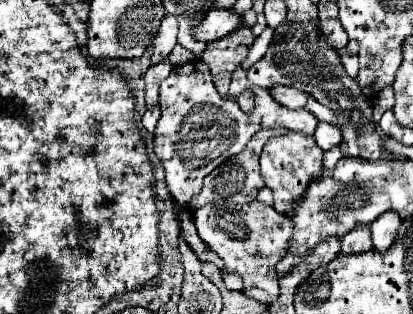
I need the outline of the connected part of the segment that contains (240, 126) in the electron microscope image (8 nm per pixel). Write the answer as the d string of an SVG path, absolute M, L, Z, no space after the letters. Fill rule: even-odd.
M266 28L252 44L246 60L232 74L228 98L222 98L216 92L210 78L210 70L206 68L206 64L202 64L202 60L176 66L174 72L170 72L166 80L162 80L160 84L162 116L154 130L154 152L166 170L168 190L180 208L188 208L192 196L202 190L202 180L210 172L214 172L222 162L242 152L258 130L284 126L304 136L312 136L316 132L318 118L312 112L308 112L306 108L304 110L282 108L270 96L270 90L252 86L250 80L246 78L248 68L254 66L266 54L270 40L272 40L272 30ZM244 90L252 90L256 94L256 108L252 114L244 114L236 102L236 96L242 94Z

